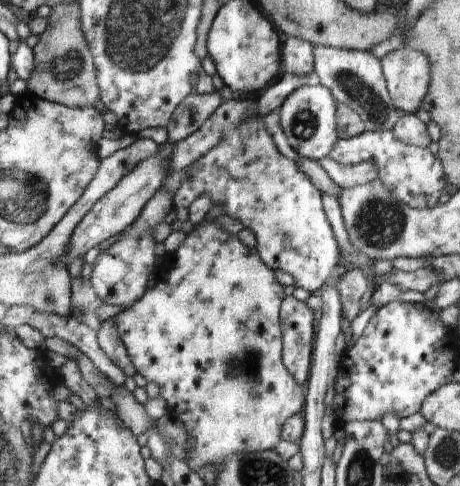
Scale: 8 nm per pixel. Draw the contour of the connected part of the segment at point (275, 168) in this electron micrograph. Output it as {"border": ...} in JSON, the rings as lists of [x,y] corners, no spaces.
{"border":[[[263,116],[243,117],[234,131],[222,138],[206,156],[201,156],[188,168],[188,178],[173,196],[176,209],[188,208],[198,194],[208,194],[213,204],[224,206],[227,217],[236,218],[245,228],[249,228],[256,237],[255,249],[262,262],[274,270],[288,272],[294,279],[295,288],[304,288],[307,292],[316,292],[330,278],[341,260],[340,249],[332,227],[322,206],[322,193],[296,166],[296,161],[284,157],[276,148],[270,132],[264,126]]]}

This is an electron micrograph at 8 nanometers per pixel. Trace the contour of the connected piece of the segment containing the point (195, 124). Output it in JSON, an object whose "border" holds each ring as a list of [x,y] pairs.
{"border":[[[216,90],[212,94],[192,92],[172,112],[170,122],[166,125],[167,139],[176,142],[186,138],[198,130],[223,102],[219,91]]]}

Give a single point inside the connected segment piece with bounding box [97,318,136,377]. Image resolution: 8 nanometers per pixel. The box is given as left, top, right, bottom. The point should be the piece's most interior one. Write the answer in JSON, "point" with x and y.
{"point":[109,340]}

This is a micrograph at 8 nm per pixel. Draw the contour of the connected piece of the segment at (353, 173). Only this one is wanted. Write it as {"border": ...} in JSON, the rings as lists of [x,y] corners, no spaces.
{"border":[[[326,157],[322,160],[316,160],[316,164],[320,164],[332,182],[342,189],[350,186],[357,188],[379,176],[377,164],[368,160],[360,161],[354,165],[342,166],[342,164]]]}

